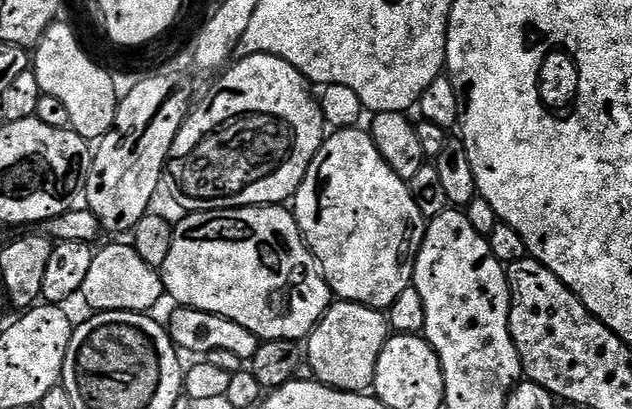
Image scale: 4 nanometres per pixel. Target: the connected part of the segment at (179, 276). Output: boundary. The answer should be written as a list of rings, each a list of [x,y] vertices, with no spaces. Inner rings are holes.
[[[271,205],[268,207],[233,207],[223,211],[192,211],[189,212],[174,227],[172,237],[172,249],[168,253],[168,261],[160,269],[162,285],[167,296],[170,295],[173,301],[180,307],[191,307],[200,309],[204,313],[216,313],[220,317],[228,317],[228,321],[236,321],[236,325],[244,325],[248,333],[258,336],[259,340],[267,339],[297,339],[305,340],[313,331],[314,326],[322,320],[326,310],[330,308],[332,302],[332,292],[326,279],[322,275],[322,268],[318,266],[310,248],[306,246],[305,239],[302,238],[302,231],[298,228],[297,221],[294,220],[294,212],[286,205]]]

